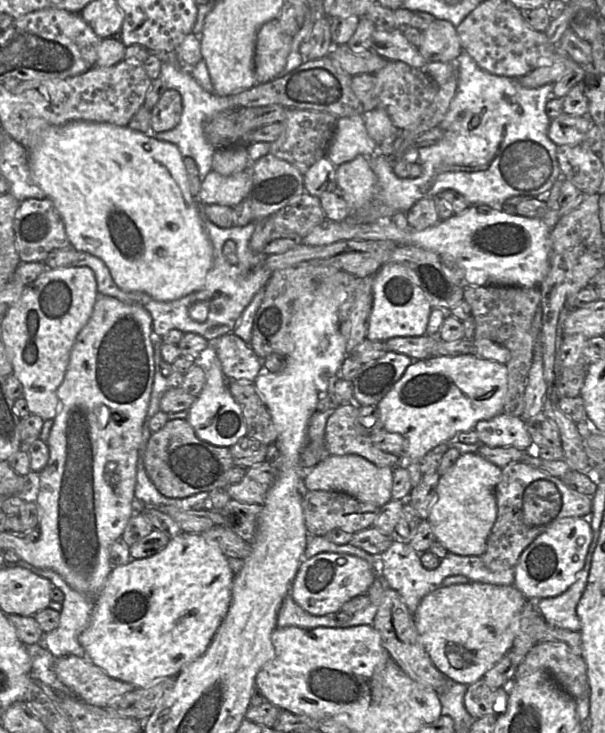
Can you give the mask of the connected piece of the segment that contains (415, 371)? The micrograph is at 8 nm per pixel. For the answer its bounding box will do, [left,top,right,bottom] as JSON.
[377,354,507,487]

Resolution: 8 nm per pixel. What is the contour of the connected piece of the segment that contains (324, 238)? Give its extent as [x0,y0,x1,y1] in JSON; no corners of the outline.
[302,204,551,287]

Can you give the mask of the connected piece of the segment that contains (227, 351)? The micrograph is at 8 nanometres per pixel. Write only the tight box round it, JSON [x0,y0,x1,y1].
[211,332,264,383]

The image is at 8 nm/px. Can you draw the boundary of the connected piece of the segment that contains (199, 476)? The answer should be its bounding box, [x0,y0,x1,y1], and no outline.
[145,419,234,498]

